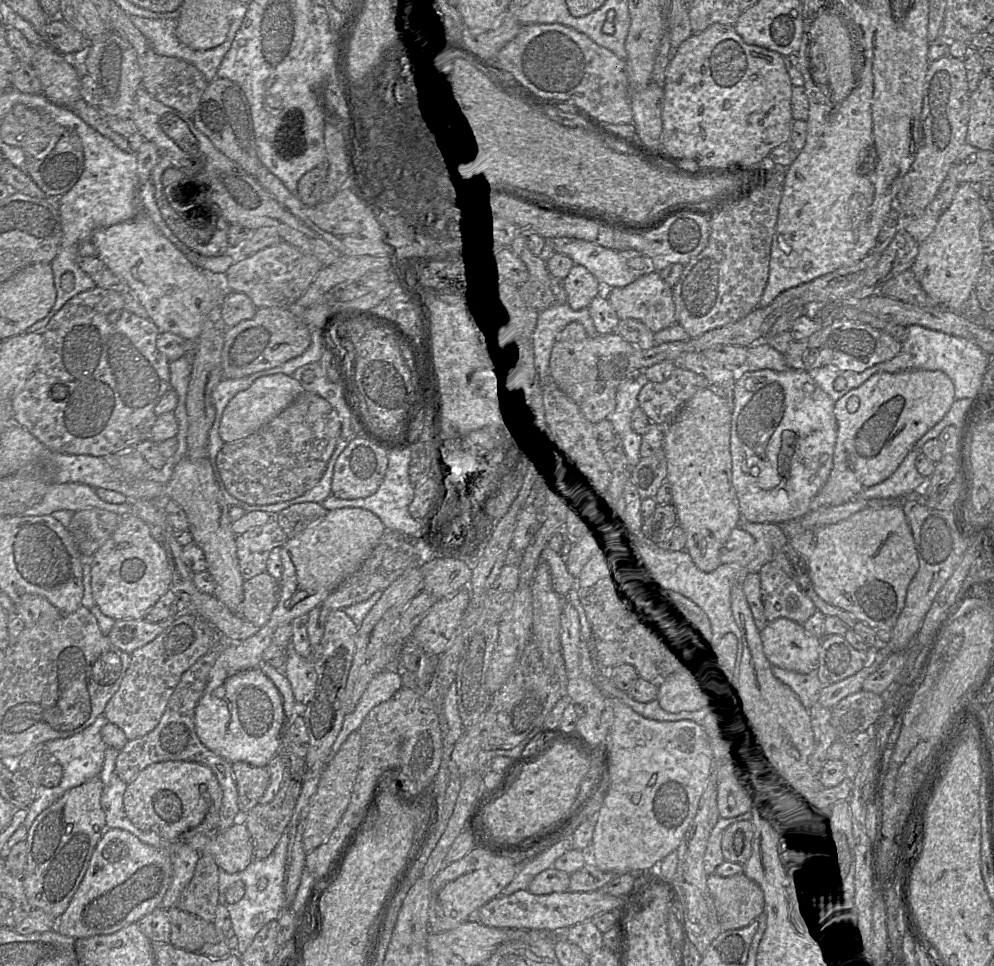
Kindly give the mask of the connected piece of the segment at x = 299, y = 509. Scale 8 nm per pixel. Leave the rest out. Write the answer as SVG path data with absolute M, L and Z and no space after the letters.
M305 502L291 505L276 515L276 520L286 533L288 539L293 538L312 523L323 518L327 511L321 504Z

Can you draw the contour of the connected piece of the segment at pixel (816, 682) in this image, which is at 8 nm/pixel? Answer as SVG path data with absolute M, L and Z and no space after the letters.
M772 666L772 673L797 694L806 709L809 710L817 701L822 684L818 678L816 669L808 674L800 674Z

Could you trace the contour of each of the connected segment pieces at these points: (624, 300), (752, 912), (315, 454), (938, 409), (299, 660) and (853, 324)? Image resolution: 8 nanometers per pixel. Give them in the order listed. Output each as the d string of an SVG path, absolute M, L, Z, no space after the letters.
M658 271L644 274L624 287L605 289L605 292L619 320L639 320L654 333L677 323L673 288L665 282Z
M745 874L707 878L722 931L739 929L751 924L764 913L765 898L760 886Z
M316 393L300 395L281 414L250 436L223 443L216 465L226 490L250 505L289 501L311 490L324 475L341 434L336 410Z
M940 370L879 372L838 399L834 405L837 438L833 468L826 483L811 501L810 511L842 505L855 499L856 495L864 489L890 477L914 448L916 442L947 414L955 400L954 384L949 376Z
M292 641L287 650L287 660L281 671L291 684L295 701L307 705L316 693L317 673L313 663L295 651Z
M832 319L810 337L794 341L786 353L789 368L810 371L833 365L840 370L862 372L878 363L891 360L901 351L902 343L872 326L848 319Z

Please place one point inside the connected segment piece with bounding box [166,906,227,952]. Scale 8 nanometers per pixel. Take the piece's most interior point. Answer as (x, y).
(189, 932)

